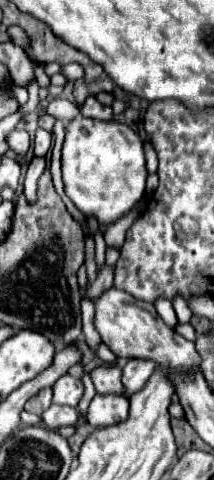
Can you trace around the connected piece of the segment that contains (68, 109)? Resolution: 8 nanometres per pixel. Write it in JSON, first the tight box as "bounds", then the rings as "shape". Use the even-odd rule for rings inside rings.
{"bounds":[47,98,79,124],"shape":[[[55,98],[55,100],[51,100],[51,102],[49,102],[47,112],[49,112],[49,114],[57,112],[57,114],[53,114],[53,116],[57,116],[57,118],[65,114],[65,118],[61,118],[61,122],[65,122],[65,124],[67,124],[67,120],[73,120],[75,116],[79,116],[79,106],[75,106],[75,104],[73,104],[73,102],[69,102],[69,100]]]}

